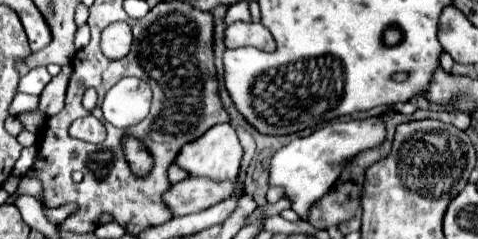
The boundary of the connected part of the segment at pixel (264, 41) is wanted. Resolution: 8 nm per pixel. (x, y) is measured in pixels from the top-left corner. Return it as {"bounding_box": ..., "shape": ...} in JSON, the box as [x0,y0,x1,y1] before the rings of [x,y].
{"bounding_box":[224,21,276,51],"shape":[[[236,21],[236,23],[226,27],[224,43],[226,43],[228,49],[252,45],[252,47],[258,47],[258,49],[264,49],[264,51],[274,51],[274,47],[276,47],[270,31],[264,25],[244,23],[244,21]]]}

